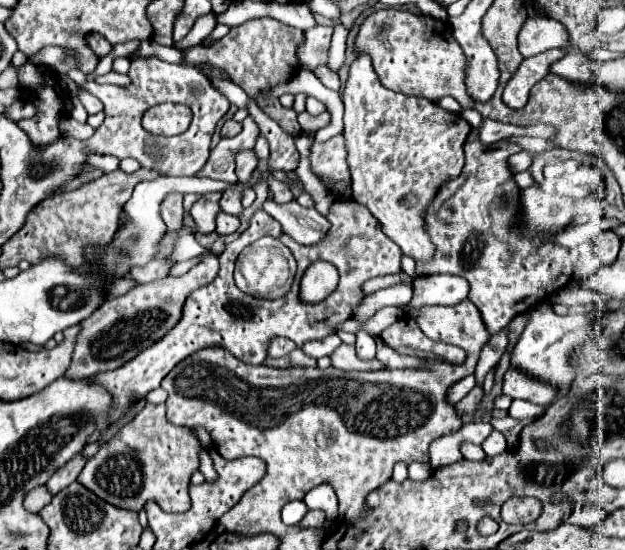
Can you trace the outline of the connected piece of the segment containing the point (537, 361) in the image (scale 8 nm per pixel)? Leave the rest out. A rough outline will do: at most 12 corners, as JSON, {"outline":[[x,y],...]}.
{"outline":[[548,302],[512,352],[512,366],[564,390],[570,352],[596,338],[608,308],[558,316]]}

